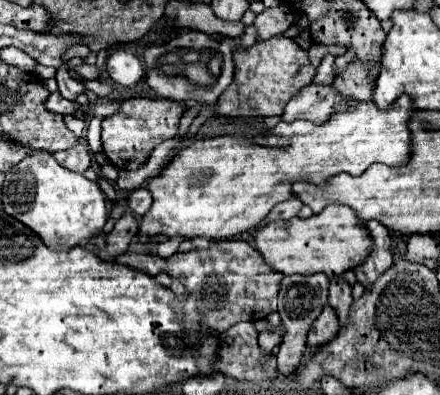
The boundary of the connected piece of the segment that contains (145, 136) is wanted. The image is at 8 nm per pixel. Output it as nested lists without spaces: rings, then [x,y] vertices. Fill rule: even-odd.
[[[138,97],[124,100],[122,108],[114,116],[102,120],[102,150],[108,156],[110,164],[114,164],[118,170],[138,170],[160,142],[176,136],[182,114],[182,104],[164,98],[150,100]]]

